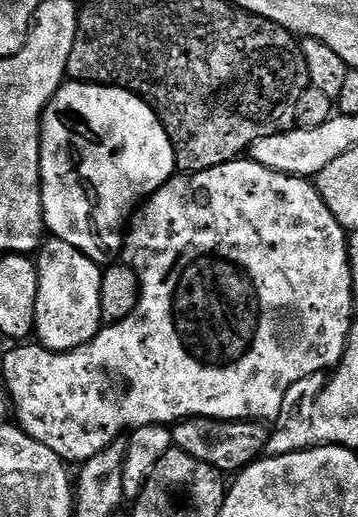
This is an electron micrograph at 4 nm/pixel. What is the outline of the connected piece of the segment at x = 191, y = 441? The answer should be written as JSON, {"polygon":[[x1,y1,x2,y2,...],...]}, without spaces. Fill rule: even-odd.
{"polygon":[[182,419,171,424,172,447,182,453,190,453,190,457,198,461,206,461,206,465,221,473,239,473,265,452,269,432,266,427,264,431,264,427,263,422,247,419]]}

